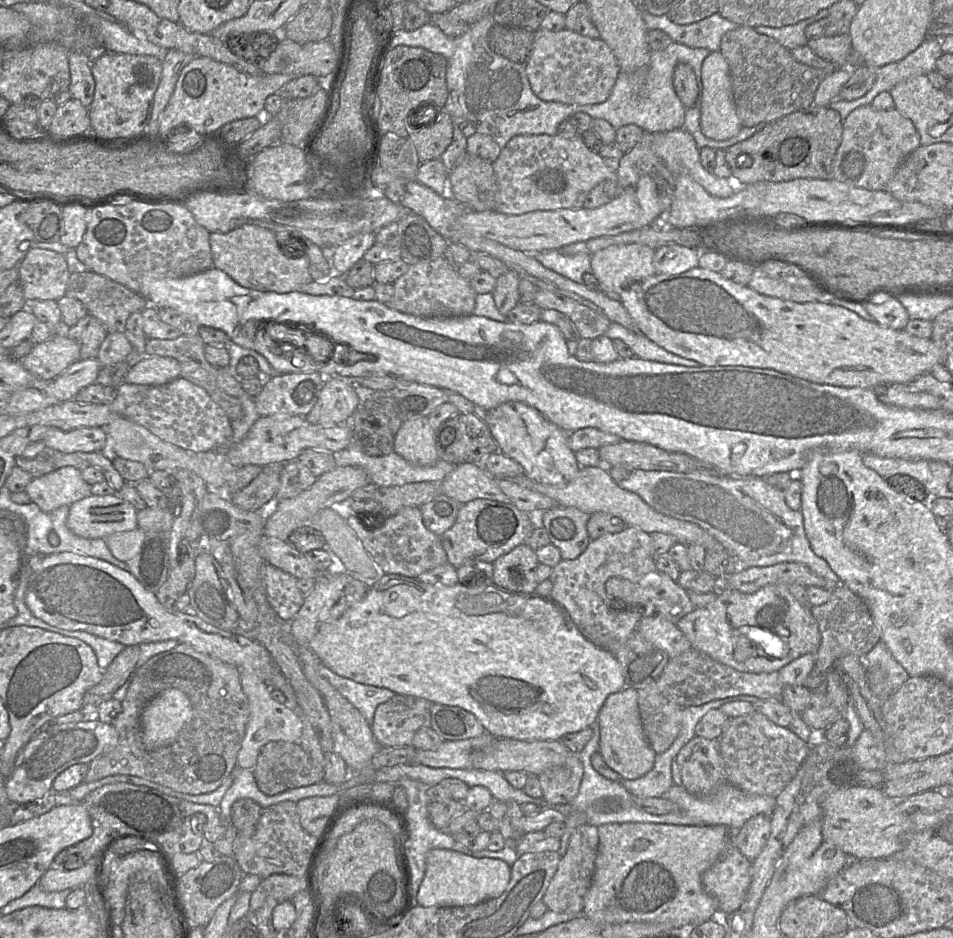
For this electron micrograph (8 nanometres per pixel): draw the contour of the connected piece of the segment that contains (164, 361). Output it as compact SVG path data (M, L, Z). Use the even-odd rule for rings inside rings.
M143 356L125 375L123 383L147 386L167 384L181 375L181 367L171 357Z

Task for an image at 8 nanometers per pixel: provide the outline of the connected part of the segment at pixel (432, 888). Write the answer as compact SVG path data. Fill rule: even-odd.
M433 849L426 859L424 879L415 903L422 907L462 907L501 895L511 877L511 867L496 858L477 858L447 849Z

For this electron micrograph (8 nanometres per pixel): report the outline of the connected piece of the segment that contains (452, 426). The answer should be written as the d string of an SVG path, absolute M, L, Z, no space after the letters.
M458 413L435 429L435 443L439 459L450 464L482 463L490 454L499 450L485 420L469 414Z

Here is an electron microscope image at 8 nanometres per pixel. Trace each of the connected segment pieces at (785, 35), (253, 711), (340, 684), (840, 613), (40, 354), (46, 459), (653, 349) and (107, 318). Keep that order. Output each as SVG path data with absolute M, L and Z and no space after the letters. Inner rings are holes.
M822 9L816 15L792 25L787 25L780 28L767 26L756 26L753 28L757 33L769 36L778 41L784 47L792 50L796 47L807 45L809 40L805 34L805 29L807 26L828 16L829 10Z
M239 669L242 690L248 698L249 718L246 734L237 756L237 765L240 768L254 768L259 753L269 742L299 743L303 732L300 713L288 704L275 701L271 695L271 688L253 671Z
M323 663L319 665L319 673L336 688L360 713L371 726L378 705L393 698L396 693L382 687L365 685L342 677Z
M838 585L831 591L827 603L811 608L811 613L818 623L821 643L816 652L814 668L827 673L835 667L836 661L845 655L863 657L880 640L880 633L875 626L867 604L844 585Z
M65 332L34 344L31 351L19 361L36 378L51 381L71 364L80 360L80 345Z
M43 441L29 443L16 458L16 465L29 472L33 478L46 475L65 466L78 470L87 467L98 468L105 481L118 492L125 480L114 468L110 453L103 452L73 452L64 453L48 447Z
M611 322L608 330L605 333L605 336L611 340L622 340L630 347L635 357L644 360L682 365L686 367L703 366L699 362L686 359L666 351L637 330L627 329L618 323Z
M89 270L70 275L65 295L81 301L86 306L88 314L98 319L108 334L124 332L128 318L148 306L148 302L141 295Z

